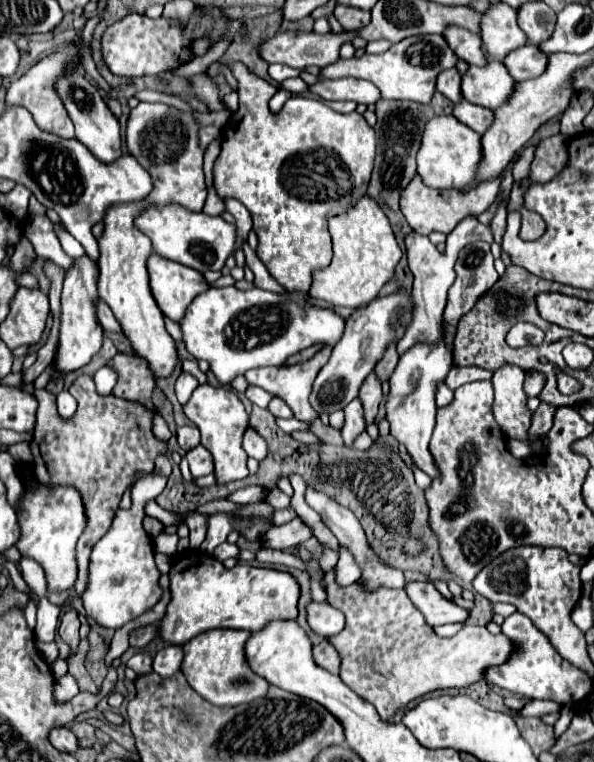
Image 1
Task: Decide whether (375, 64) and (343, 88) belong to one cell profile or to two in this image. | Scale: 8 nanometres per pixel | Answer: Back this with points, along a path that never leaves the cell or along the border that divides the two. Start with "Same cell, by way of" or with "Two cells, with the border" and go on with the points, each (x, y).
Two cells, with the border (322, 76), (327, 79), (342, 79), (343, 77), (348, 77), (362, 79), (365, 81), (371, 81), (371, 83), (374, 83), (379, 88), (382, 98)

